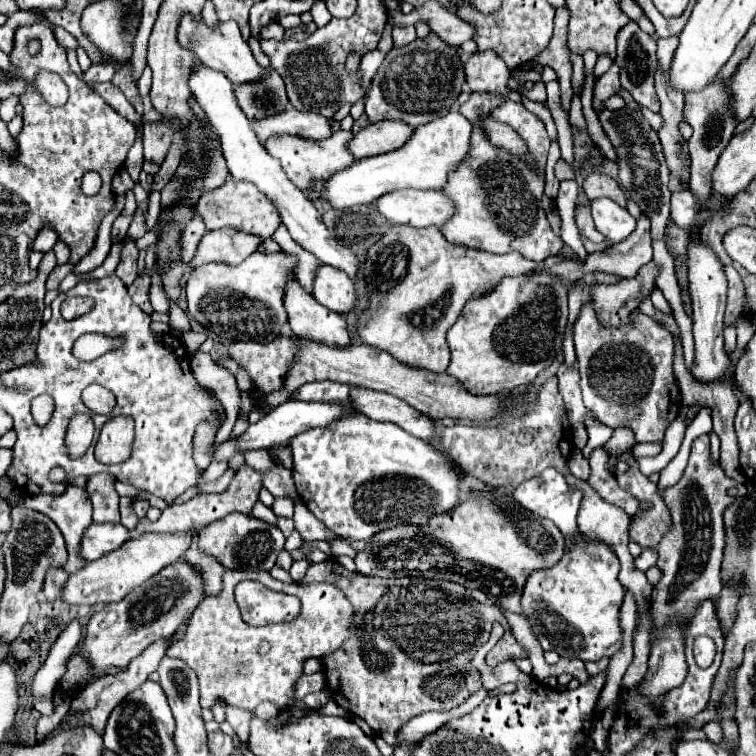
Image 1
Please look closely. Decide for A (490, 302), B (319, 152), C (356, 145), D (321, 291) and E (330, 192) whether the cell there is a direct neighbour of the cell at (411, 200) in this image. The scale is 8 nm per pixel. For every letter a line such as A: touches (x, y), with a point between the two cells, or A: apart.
A: apart
B: apart
C: apart
D: apart
E: touches (405, 188)

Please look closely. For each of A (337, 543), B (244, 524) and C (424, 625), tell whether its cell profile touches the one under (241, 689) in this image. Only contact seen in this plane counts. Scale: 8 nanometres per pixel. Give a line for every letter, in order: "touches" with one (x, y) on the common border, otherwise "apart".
A: apart
B: touches (247, 570)
C: touches (352, 614)

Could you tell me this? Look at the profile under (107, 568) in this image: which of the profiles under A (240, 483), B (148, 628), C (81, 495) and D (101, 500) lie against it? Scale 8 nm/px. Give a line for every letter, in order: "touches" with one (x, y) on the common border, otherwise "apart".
A: touches (167, 532)
B: touches (141, 584)
C: touches (78, 569)
D: apart

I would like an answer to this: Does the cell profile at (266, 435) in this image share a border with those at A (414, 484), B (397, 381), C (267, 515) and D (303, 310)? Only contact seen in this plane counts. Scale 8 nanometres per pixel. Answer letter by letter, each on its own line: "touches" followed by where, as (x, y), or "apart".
A: touches (317, 426)
B: touches (277, 406)
C: apart
D: apart

